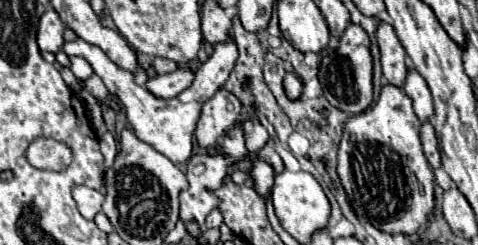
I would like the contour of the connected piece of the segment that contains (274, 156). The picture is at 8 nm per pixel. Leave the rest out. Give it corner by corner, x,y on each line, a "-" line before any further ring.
270,138
270,140
264,144
264,148
258,152
258,160
268,162
268,164
274,168
274,176
278,176
280,172
284,172
284,162
282,162
280,154
276,152
276,144
274,144
274,142
276,142
276,140

